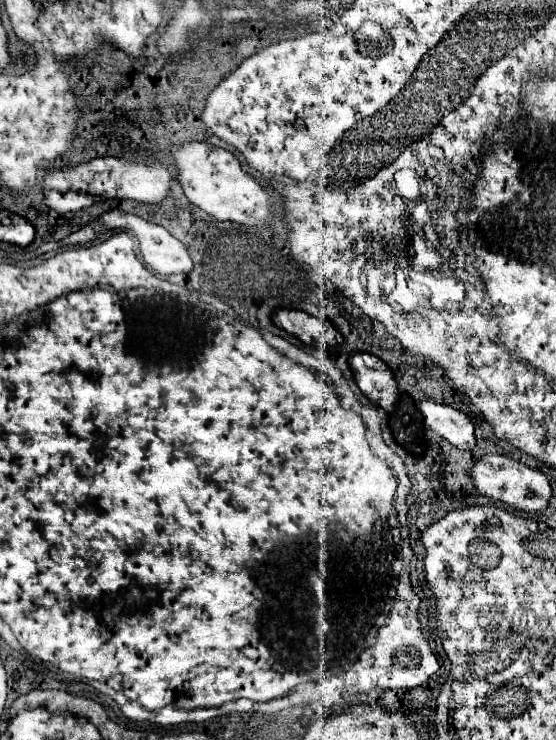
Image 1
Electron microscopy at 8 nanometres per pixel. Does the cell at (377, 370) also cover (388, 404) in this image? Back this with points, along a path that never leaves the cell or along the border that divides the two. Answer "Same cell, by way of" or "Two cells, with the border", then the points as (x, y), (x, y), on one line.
Same cell, by way of (388, 387)

